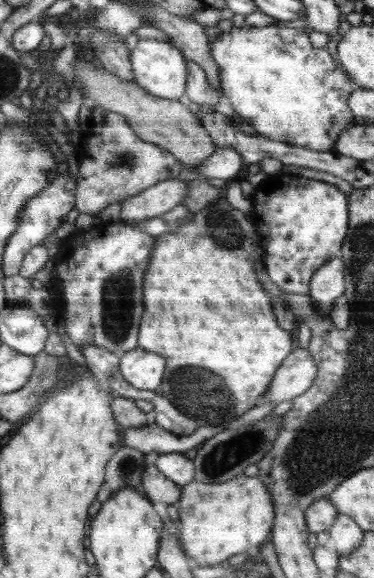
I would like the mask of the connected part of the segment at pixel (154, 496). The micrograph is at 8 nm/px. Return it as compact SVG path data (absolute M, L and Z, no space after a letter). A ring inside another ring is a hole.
M153 456L146 462L146 470L142 476L142 491L150 502L164 502L164 504L175 504L181 495L181 487L173 480L166 478L153 461Z

